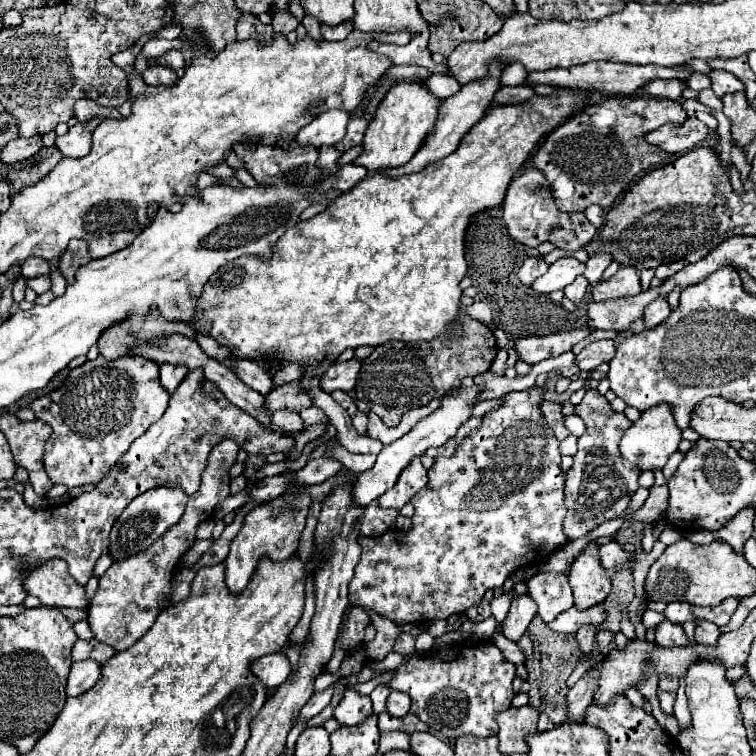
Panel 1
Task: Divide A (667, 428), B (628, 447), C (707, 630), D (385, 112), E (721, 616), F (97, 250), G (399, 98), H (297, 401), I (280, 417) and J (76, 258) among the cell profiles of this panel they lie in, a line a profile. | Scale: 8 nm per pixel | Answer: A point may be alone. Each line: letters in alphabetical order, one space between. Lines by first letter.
A B
C
D G
E
F
H
I
J

